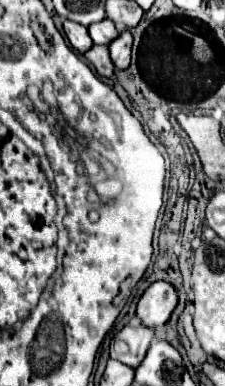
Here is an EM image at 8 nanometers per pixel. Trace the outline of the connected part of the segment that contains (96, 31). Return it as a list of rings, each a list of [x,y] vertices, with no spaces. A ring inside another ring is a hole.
[[[104,18],[98,24],[92,24],[88,30],[90,30],[90,38],[94,40],[94,44],[108,46],[108,42],[112,42],[114,38],[118,38],[118,30],[116,30],[114,22],[108,20],[108,18]]]

